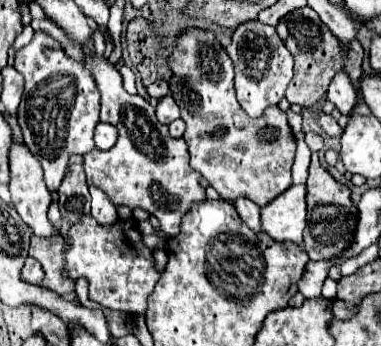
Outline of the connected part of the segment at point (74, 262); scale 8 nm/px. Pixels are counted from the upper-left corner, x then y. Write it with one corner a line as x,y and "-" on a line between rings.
84,215
78,223
74,223
68,231
70,247
66,249
66,271
68,277
78,279
86,277
90,283
90,299
100,303
102,307
124,311
124,313
140,313
146,311
146,297
152,293
160,273
154,269
152,249
146,249
136,223
118,221
116,225
98,225
92,215

